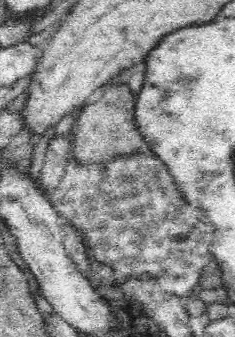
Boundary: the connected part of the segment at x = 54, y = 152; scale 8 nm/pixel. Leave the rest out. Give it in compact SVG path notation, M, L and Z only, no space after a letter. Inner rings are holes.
M53 137L49 141L41 174L38 177L38 185L49 195L54 191L64 175L64 169L68 165L68 151L70 151L70 138Z

